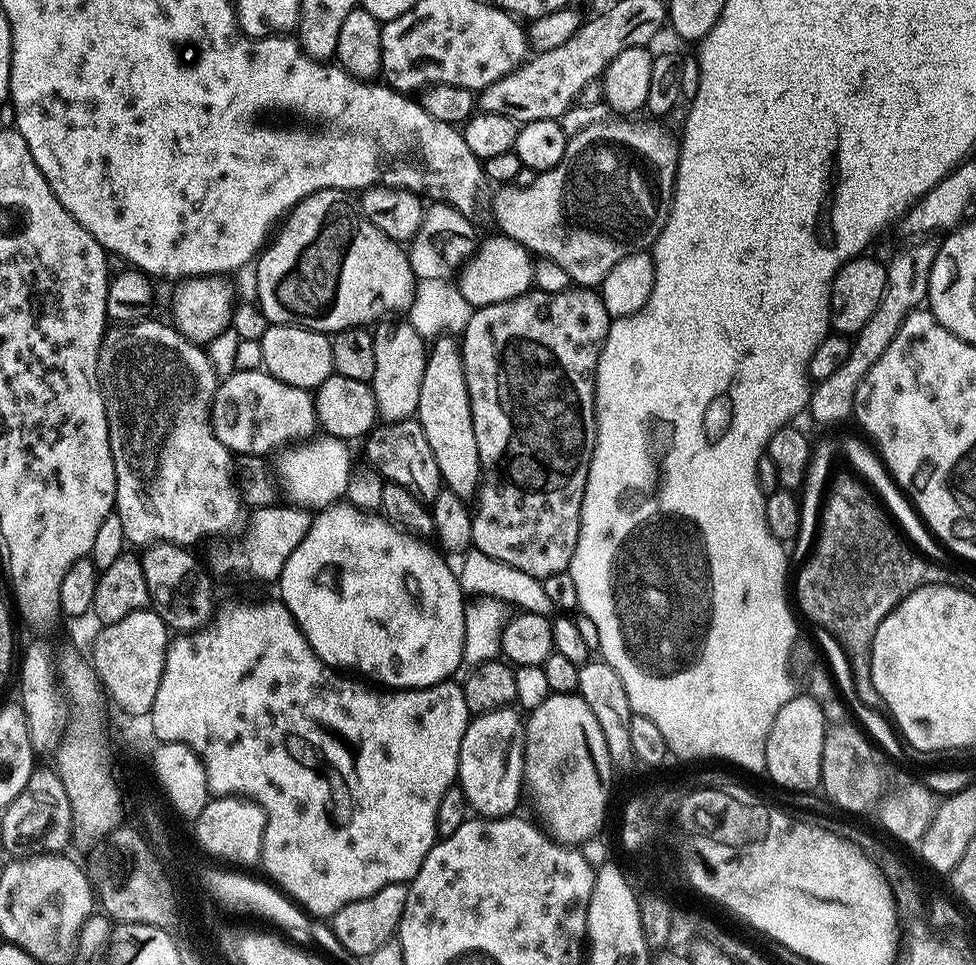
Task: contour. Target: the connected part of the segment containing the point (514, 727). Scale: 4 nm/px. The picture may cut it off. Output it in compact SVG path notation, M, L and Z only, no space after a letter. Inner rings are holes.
M515 707L494 708L473 715L460 747L458 786L468 798L469 809L477 817L510 816L520 804L524 778L524 729L526 720Z

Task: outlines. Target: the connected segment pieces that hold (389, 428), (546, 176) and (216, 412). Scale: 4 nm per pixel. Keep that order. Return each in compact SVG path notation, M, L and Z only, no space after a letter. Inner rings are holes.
M419 419L381 423L368 433L363 444L365 454L372 459L371 467L379 472L388 484L402 486L425 502L432 501L440 493L442 481L438 462L434 462L434 450L430 450L430 442L426 442L426 434Z
M597 122L591 124L588 128L584 128L578 134L567 137L564 153L562 154L562 162L558 162L554 168L545 172L533 175L532 181L529 182L528 188L516 188L520 186L504 186L499 189L500 194L496 198L496 220L500 223L499 231L505 236L509 236L512 240L517 240L529 252L537 257L545 260L551 260L558 267L569 275L571 283L579 286L584 290L595 289L606 278L606 274L610 274L610 270L614 270L614 266L618 266L618 262L622 258L626 258L635 252L648 252L652 245L655 244L658 234L662 230L662 226L668 217L668 211L672 209L672 190L676 182L676 161L680 158L680 150L677 143L671 140L664 132L655 132L652 128L627 128L624 124L603 124ZM629 148L638 159L644 164L624 164L624 151ZM556 168L564 168L564 176L560 176L560 172ZM613 204L612 216L608 213L608 207ZM612 228L612 236L616 240L620 240L620 244L610 237L604 236L604 232L610 231Z
M259 367L232 370L216 385L216 397L212 399L212 429L234 454L244 452L245 457L263 457L264 452L307 441L307 436L318 432L316 401L309 389L290 386Z

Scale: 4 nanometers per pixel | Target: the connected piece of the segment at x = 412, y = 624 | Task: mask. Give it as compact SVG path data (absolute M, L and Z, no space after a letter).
M347 502L329 504L315 513L306 538L294 546L278 587L279 599L292 611L318 658L337 670L353 668L364 676L373 676L388 690L442 684L456 667L461 667L466 593L454 568L426 544L379 515Z

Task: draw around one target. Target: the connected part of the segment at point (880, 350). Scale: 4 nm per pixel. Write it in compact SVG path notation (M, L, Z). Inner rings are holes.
M935 243L916 244L913 248L898 253L893 258L892 264L887 265L888 285L880 300L878 310L874 310L870 322L866 322L866 326L862 326L862 330L856 333L846 358L838 366L838 370L834 370L830 378L819 381L811 389L807 411L812 412L814 423L821 424L824 428L832 428L835 424L842 423L847 416L849 419L853 415L854 398L862 378L866 378L870 366L874 366L874 362L882 358L886 346L890 346L894 334L898 334L905 317L925 303L928 294L928 279L936 257L936 250Z

